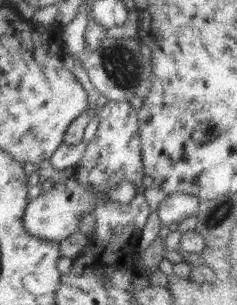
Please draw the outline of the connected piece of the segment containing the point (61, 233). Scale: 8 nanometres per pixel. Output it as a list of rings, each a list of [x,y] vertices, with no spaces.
[[[74,175],[62,183],[55,183],[53,180],[52,187],[48,193],[40,194],[36,199],[28,201],[23,214],[23,227],[33,237],[59,244],[79,231],[81,217],[83,214],[92,214],[95,205],[90,192],[74,179]]]

